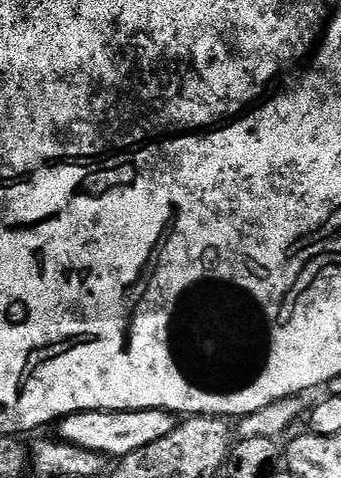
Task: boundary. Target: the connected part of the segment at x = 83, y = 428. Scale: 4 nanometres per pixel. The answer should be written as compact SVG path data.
M85 410L66 415L57 423L56 429L61 441L76 448L88 448L88 452L96 452L110 460L121 460L168 436L178 424L179 419L169 410Z

